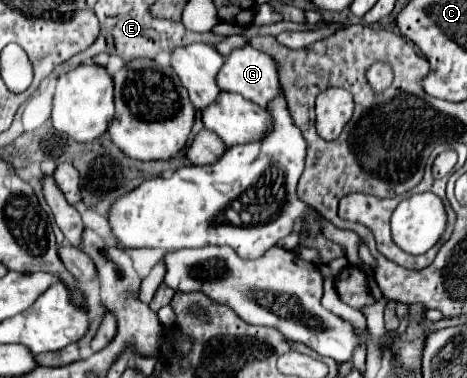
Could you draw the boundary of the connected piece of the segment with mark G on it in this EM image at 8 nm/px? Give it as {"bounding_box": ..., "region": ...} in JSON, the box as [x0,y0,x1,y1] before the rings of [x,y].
{"bounding_box":[217,46,281,108],"region":[[[243,46],[243,48],[233,50],[225,58],[225,64],[217,74],[217,84],[223,92],[241,94],[243,98],[267,108],[269,102],[281,94],[281,80],[279,80],[277,68],[279,68],[277,62],[269,54],[261,54],[259,50],[255,50],[251,46]]]}

